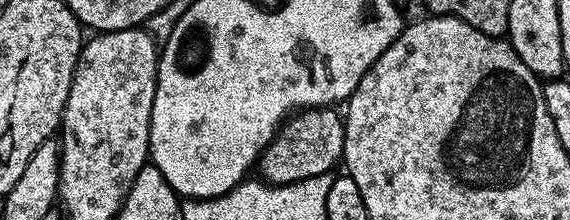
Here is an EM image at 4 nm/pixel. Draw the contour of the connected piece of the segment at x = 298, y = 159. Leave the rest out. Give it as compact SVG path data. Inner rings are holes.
M333 107L304 108L289 117L274 134L274 141L262 151L261 179L267 184L291 184L304 178L325 176L335 171L334 163L342 160L346 125Z

